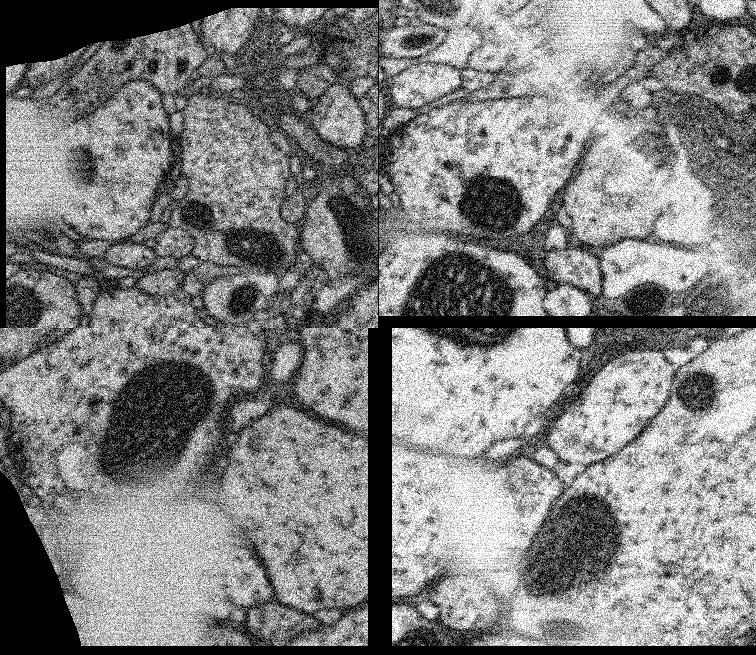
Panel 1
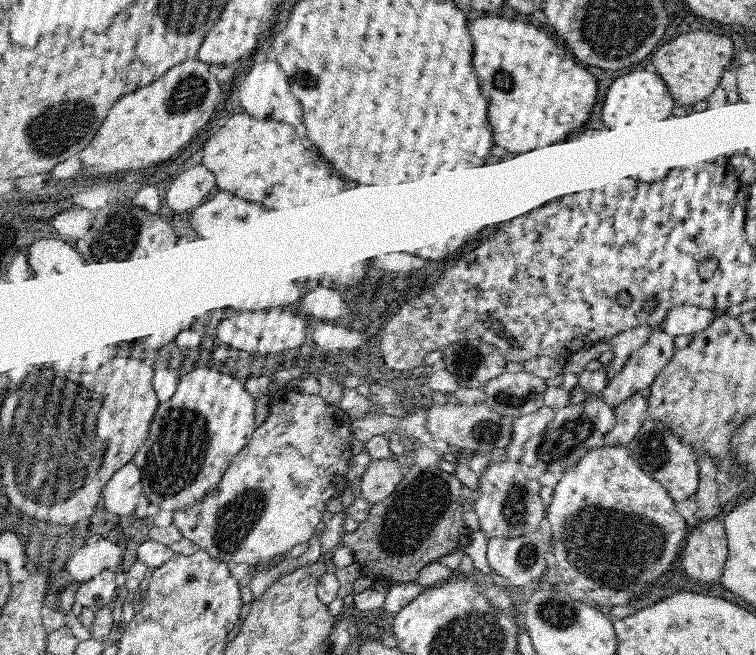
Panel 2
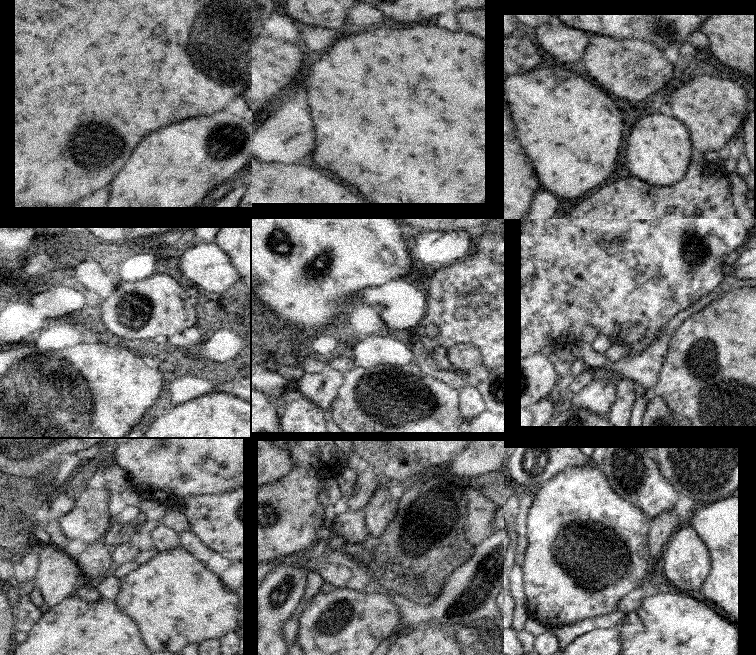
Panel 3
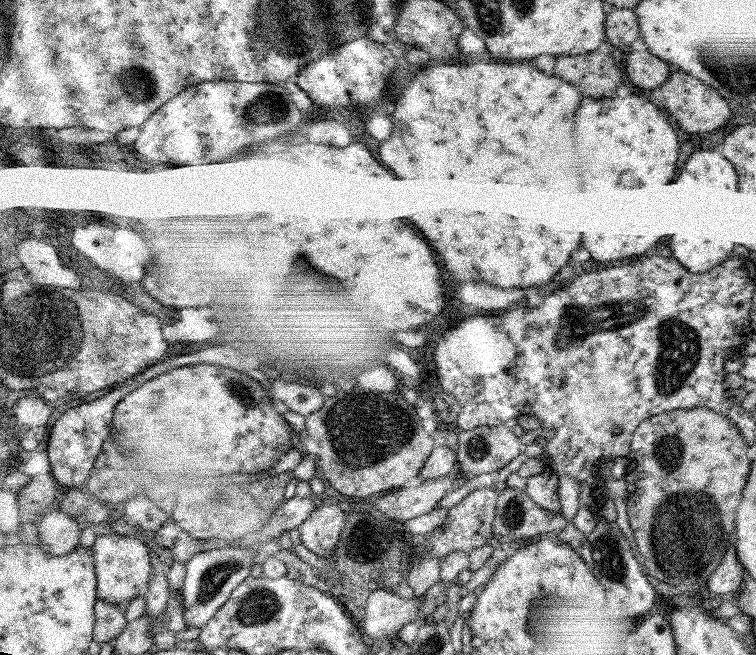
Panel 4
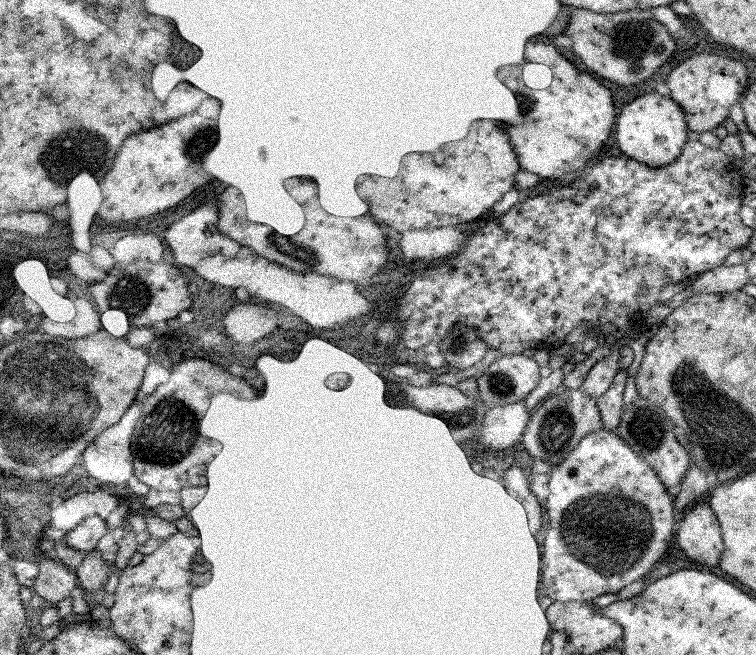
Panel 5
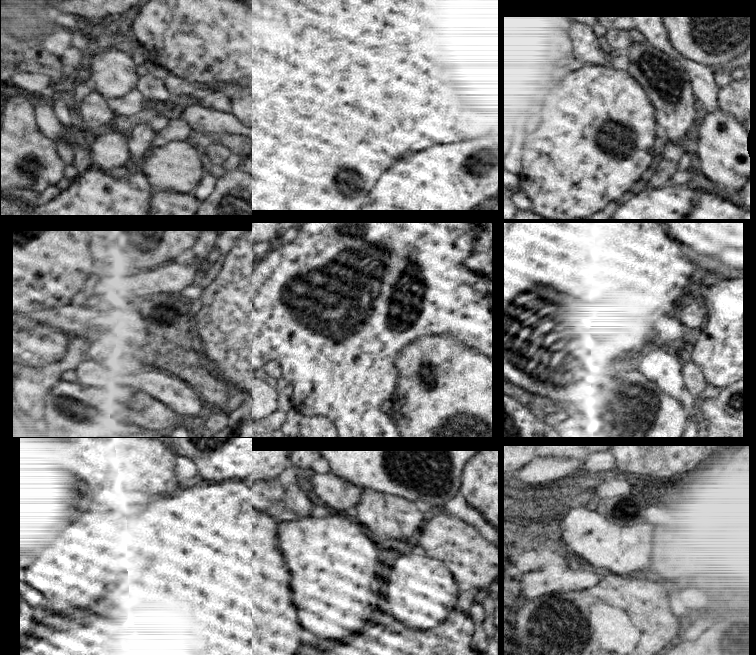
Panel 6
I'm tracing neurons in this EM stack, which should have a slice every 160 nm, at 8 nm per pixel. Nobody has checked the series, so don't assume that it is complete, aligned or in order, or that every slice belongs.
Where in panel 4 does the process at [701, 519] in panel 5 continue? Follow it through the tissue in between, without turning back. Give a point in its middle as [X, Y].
[649, 654]

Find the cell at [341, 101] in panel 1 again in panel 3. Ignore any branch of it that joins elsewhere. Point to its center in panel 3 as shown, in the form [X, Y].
[380, 512]

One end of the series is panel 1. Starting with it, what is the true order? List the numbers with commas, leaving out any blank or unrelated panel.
1, 6, 4, 3, 5, 2

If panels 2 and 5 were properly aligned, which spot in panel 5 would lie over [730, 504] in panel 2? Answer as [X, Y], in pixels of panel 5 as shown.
[719, 465]

